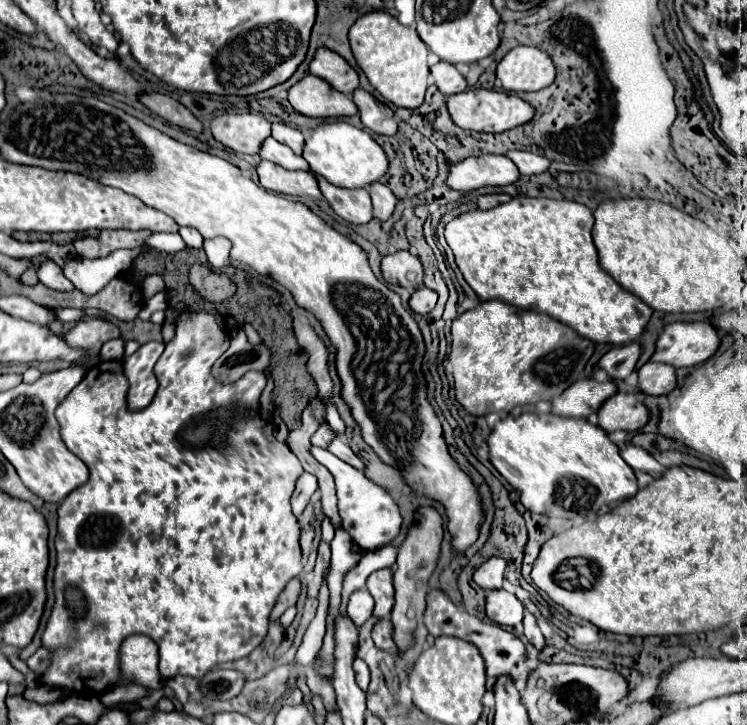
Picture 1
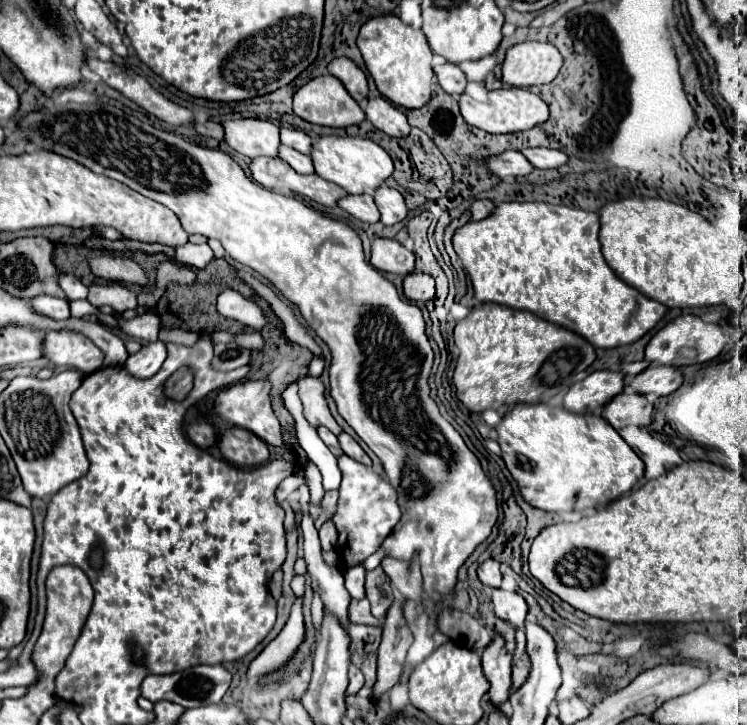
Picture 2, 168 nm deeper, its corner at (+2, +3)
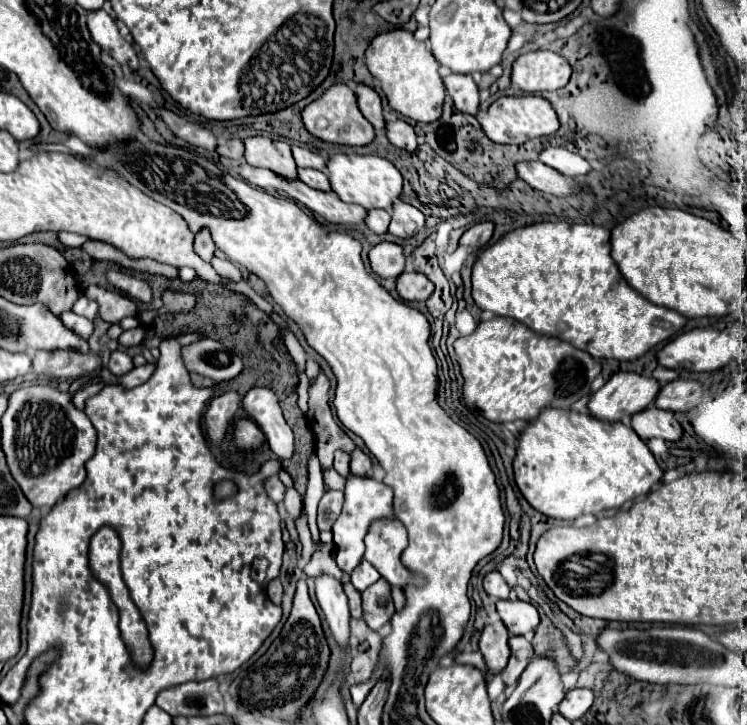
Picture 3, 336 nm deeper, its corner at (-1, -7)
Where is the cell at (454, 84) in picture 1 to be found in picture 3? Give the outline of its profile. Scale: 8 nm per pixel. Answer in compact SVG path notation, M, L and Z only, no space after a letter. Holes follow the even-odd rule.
M451 74L443 78L445 88L449 96L453 98L457 110L467 112L467 114L477 114L479 112L479 88L473 82L473 78L467 74Z

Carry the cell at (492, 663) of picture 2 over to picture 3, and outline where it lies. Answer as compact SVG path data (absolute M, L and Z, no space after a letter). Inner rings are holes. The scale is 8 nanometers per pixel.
M501 620L487 624L483 628L483 634L479 640L479 650L485 658L487 668L489 668L489 672L487 672L489 678L497 676L505 668L505 662L509 660L507 640L509 640L509 632L505 630L505 624Z

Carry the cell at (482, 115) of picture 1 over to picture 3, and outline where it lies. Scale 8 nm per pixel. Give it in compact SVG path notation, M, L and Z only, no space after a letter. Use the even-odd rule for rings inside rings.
M535 94L503 96L489 106L487 116L481 118L479 122L485 130L485 134L497 144L523 144L531 138L549 136L559 130L559 120L557 120L555 110L543 96L535 96Z

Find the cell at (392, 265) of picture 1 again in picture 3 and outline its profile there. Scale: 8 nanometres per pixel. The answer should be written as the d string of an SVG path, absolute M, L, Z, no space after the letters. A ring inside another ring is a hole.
M379 242L369 250L369 264L381 278L397 278L405 270L403 250L395 242Z

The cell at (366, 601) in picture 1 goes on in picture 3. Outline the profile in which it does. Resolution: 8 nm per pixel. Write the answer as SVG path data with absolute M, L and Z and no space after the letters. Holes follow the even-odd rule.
M363 558L361 562L359 562L359 566L353 570L353 574L351 574L351 582L353 582L353 586L359 590L359 592L363 592L363 590L367 590L367 586L371 586L373 582L377 582L381 576L379 576L379 572Z

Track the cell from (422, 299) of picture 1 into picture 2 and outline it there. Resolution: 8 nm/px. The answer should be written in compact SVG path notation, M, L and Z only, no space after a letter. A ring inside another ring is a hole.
M408 274L404 278L404 296L410 302L428 302L434 298L434 278L426 274Z

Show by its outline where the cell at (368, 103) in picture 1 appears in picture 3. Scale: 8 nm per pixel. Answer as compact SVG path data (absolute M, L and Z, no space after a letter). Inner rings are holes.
M403 120L387 122L387 138L391 140L393 146L403 148L407 152L413 152L417 148L417 136L415 136L413 128Z

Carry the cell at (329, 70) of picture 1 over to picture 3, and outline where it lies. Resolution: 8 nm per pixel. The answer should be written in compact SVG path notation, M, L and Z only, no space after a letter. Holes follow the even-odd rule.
M359 84L355 94L357 94L359 108L361 108L363 116L373 124L377 134L385 134L385 120L383 120L383 108L381 108L379 94L365 84Z

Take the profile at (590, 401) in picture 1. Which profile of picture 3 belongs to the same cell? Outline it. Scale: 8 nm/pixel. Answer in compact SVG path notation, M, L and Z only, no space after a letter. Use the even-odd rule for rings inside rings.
M617 372L611 376L611 380L591 396L589 402L589 412L599 418L599 420L621 420L623 416L633 416L641 410L645 410L659 394L661 384L655 378L649 376L641 376L635 372Z

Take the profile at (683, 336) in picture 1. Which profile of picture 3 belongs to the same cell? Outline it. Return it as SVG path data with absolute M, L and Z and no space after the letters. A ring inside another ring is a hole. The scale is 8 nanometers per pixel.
M693 328L665 344L657 360L665 368L687 368L691 372L713 372L723 368L731 356L727 350L727 332L713 328Z

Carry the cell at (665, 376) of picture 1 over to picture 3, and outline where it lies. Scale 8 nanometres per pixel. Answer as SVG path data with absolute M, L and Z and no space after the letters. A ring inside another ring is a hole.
M675 380L661 388L655 406L671 412L687 412L701 404L703 386L697 380Z

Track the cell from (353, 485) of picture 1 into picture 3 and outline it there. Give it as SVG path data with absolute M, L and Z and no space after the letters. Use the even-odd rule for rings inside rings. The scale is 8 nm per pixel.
M351 474L347 478L347 486L345 486L343 512L337 518L337 522L333 524L335 560L343 572L351 574L351 570L357 566L357 562L361 562L363 552L365 552L363 538L369 530L369 524L375 518L383 518L383 516L387 516L387 518L393 516L393 490L389 486L385 486L383 482L377 482L373 478L361 478L361 476Z

